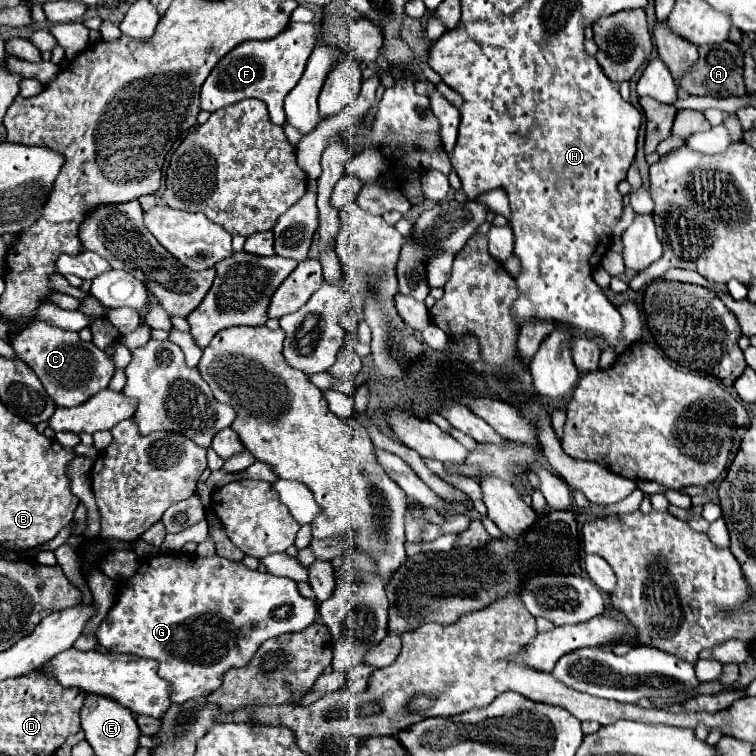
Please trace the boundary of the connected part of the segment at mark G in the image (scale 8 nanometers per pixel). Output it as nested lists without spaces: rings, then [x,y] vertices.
[[[186,553],[156,555],[142,561],[136,575],[126,579],[106,619],[100,623],[98,643],[114,653],[134,653],[156,659],[160,663],[160,677],[172,683],[172,703],[184,703],[194,697],[216,691],[222,677],[232,667],[244,667],[256,647],[280,633],[304,631],[316,621],[318,603],[298,593],[292,579],[260,573],[244,567],[238,561],[224,557],[198,557]]]

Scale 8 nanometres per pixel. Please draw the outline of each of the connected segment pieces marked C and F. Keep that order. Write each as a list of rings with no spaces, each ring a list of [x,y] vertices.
[[[32,321],[32,325],[22,329],[10,341],[10,345],[16,351],[18,359],[22,359],[42,381],[48,397],[56,403],[56,407],[76,407],[88,401],[98,391],[106,389],[108,381],[114,375],[110,357],[92,341],[82,341],[78,333],[42,321]]]
[[[290,23],[280,35],[268,41],[244,41],[228,51],[208,75],[202,85],[200,101],[204,111],[216,111],[236,101],[256,97],[268,105],[270,119],[276,125],[282,125],[284,115],[284,97],[296,87],[300,81],[308,57],[316,45],[316,27],[312,23]]]

